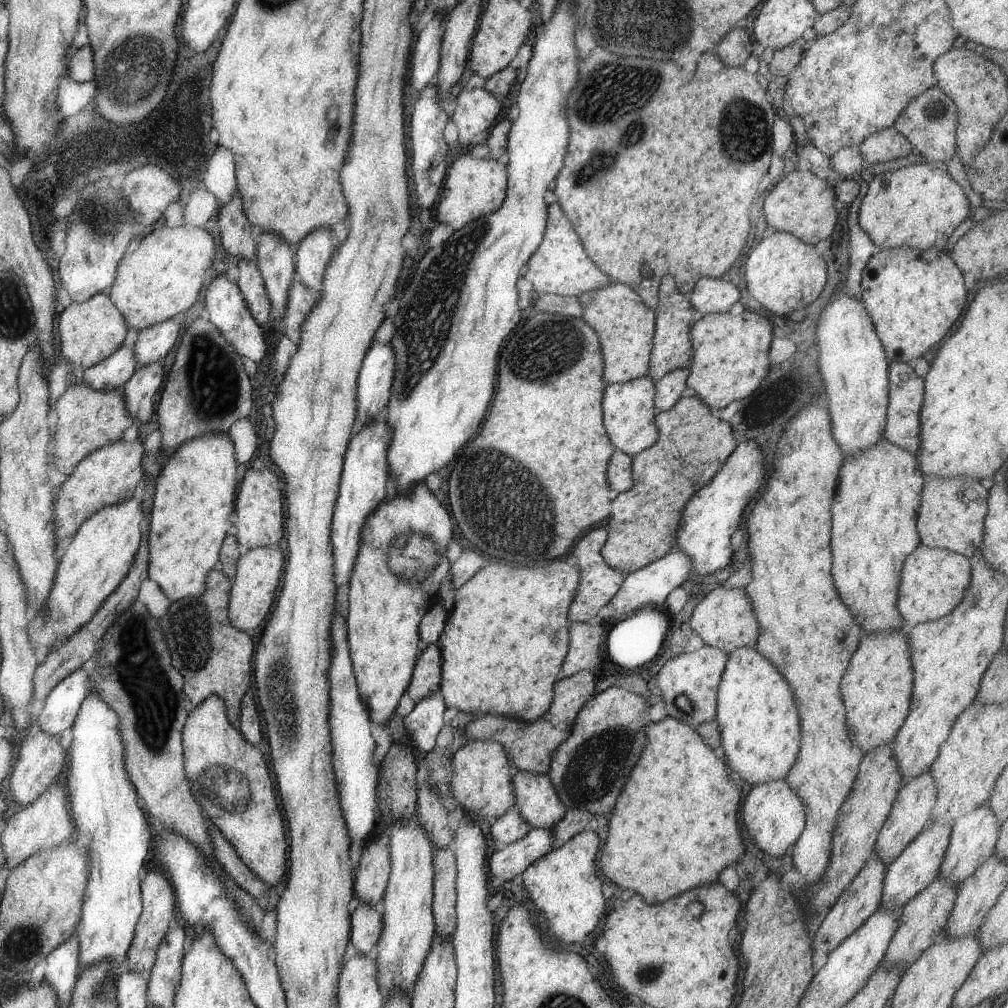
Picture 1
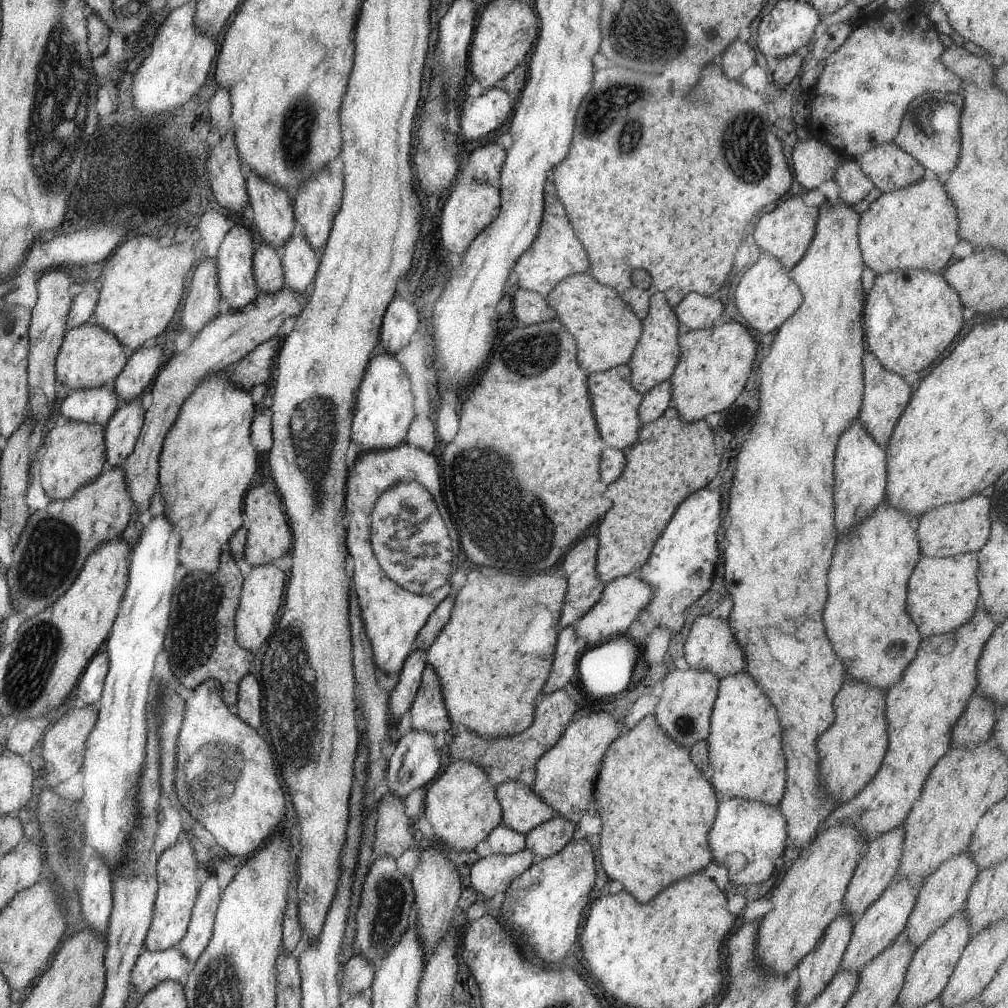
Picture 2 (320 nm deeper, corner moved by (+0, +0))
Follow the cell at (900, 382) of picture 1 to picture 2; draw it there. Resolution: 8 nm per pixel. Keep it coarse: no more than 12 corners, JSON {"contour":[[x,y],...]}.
{"contour":[[868,349],[857,420],[886,448],[914,387]]}

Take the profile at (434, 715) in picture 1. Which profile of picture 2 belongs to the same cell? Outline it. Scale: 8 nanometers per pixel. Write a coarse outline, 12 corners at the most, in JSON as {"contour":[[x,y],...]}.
{"contour":[[404,728],[387,761],[388,788],[404,800],[442,766],[434,735]]}

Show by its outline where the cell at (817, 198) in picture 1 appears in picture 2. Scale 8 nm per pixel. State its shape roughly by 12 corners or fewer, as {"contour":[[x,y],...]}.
{"contour":[[788,198],[755,221],[750,242],[787,271],[806,254],[819,208]]}

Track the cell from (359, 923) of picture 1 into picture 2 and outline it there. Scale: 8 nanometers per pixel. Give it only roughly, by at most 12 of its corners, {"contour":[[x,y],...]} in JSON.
{"contour":[[352,956],[340,972],[340,990],[370,988],[376,967]]}

